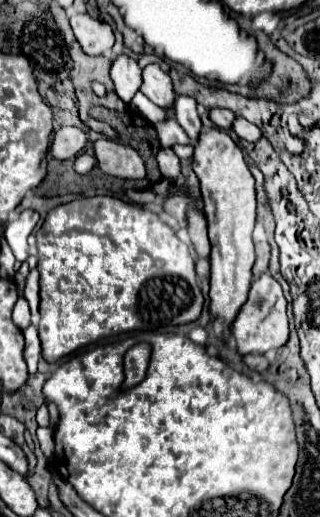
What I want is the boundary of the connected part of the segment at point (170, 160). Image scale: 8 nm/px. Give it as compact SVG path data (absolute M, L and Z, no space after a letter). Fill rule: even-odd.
M161 149L159 155L157 155L157 161L159 161L159 171L161 171L161 175L163 175L169 183L175 183L179 177L183 177L183 173L181 173L181 161L179 161L179 157L173 153L173 149Z

